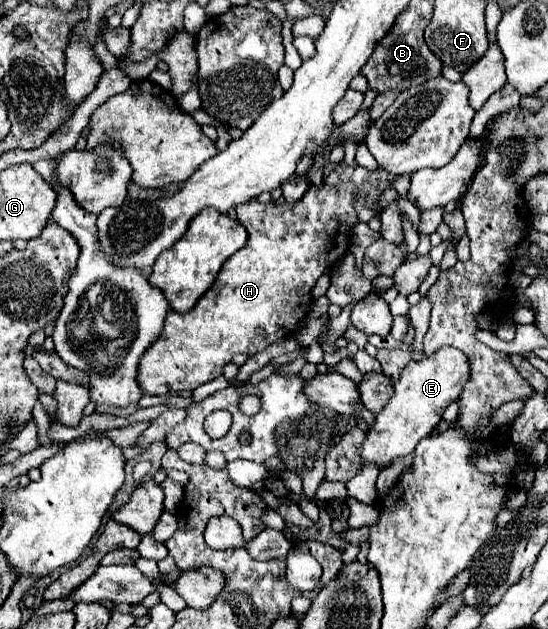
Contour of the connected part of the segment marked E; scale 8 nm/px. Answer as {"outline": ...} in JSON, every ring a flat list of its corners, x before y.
{"outline":[[443,346,433,354,423,354,415,358,401,374,399,382,395,384,395,394,387,402,387,406,375,416,375,424,371,426,363,446,361,456,363,462,373,462,379,468,385,468,395,458,403,458,405,454,413,452,417,442,433,432,439,424,443,410,455,402,469,380,469,356,457,348]]}

